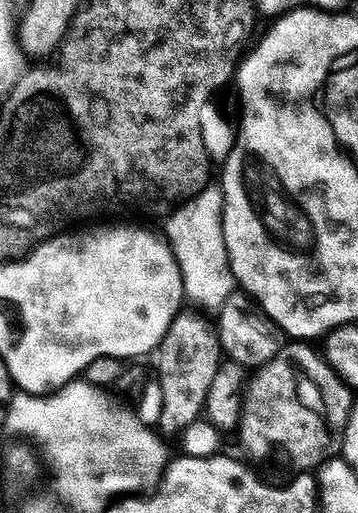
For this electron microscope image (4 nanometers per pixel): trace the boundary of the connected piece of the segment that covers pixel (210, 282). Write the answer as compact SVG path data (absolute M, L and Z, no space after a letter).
M219 187L203 188L194 198L169 212L163 221L163 235L172 248L174 258L178 262L178 270L182 274L184 295L194 300L199 309L220 309L237 291L238 285L232 273L232 263L226 254L226 242L222 238L222 210L224 195Z

